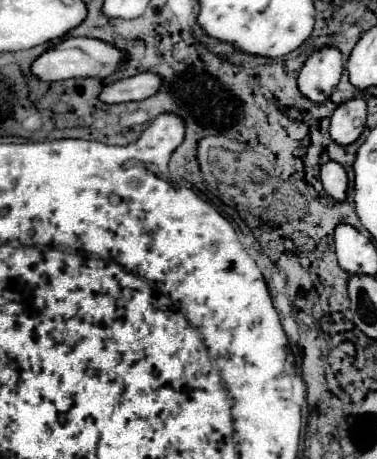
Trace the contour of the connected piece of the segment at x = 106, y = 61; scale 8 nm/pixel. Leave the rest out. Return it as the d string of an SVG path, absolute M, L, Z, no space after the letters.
M83 36L83 38L67 38L57 46L49 48L33 62L31 72L45 82L67 80L67 78L107 78L115 74L125 62L127 62L127 52L117 50L113 44L103 42L99 38Z

